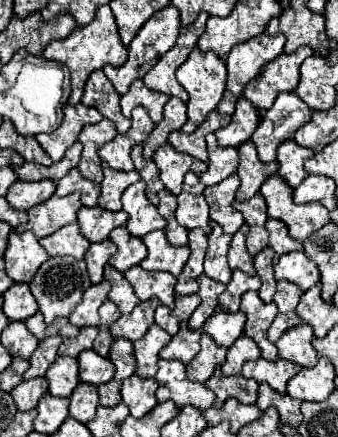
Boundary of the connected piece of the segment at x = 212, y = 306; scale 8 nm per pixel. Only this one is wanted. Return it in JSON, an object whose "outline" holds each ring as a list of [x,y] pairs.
{"outline":[[[204,273],[198,277],[198,283],[200,283],[198,295],[202,297],[202,303],[200,303],[200,307],[198,307],[198,309],[190,315],[190,319],[188,319],[188,327],[194,329],[194,331],[202,329],[204,321],[218,309],[218,295],[224,293],[224,289],[226,289],[222,283],[210,279],[210,277],[204,275]]]}

